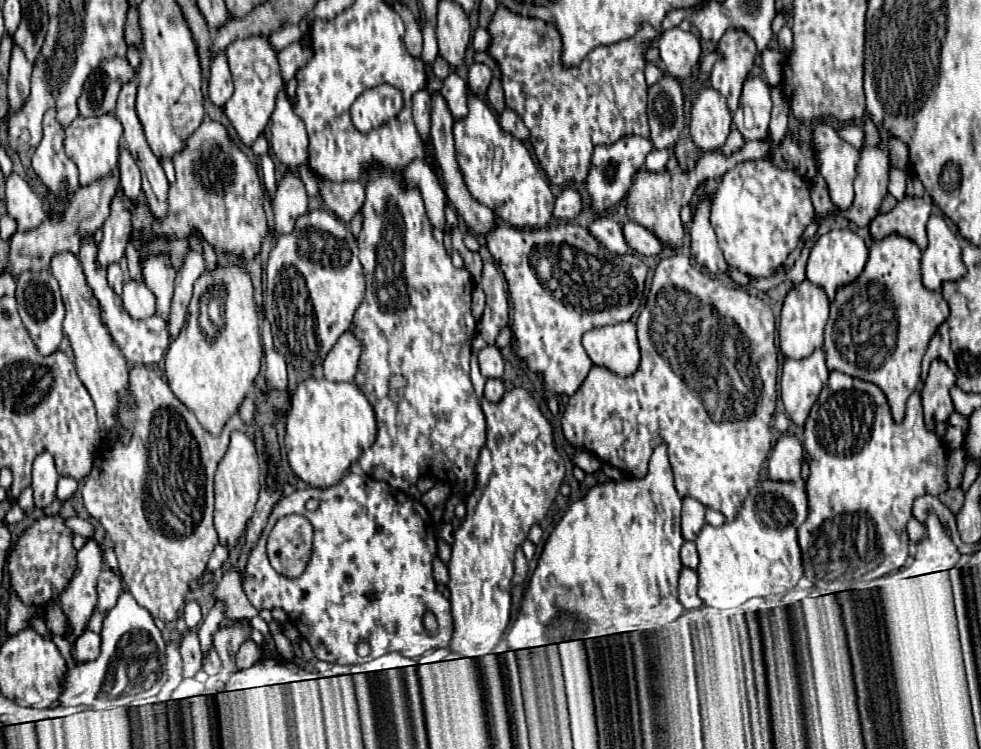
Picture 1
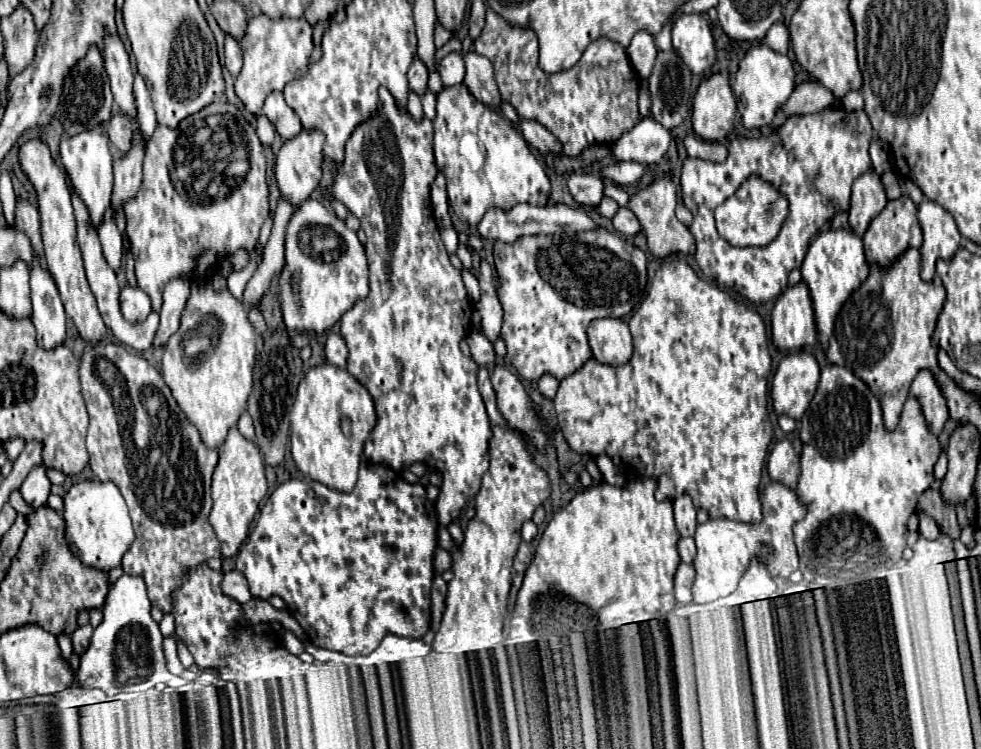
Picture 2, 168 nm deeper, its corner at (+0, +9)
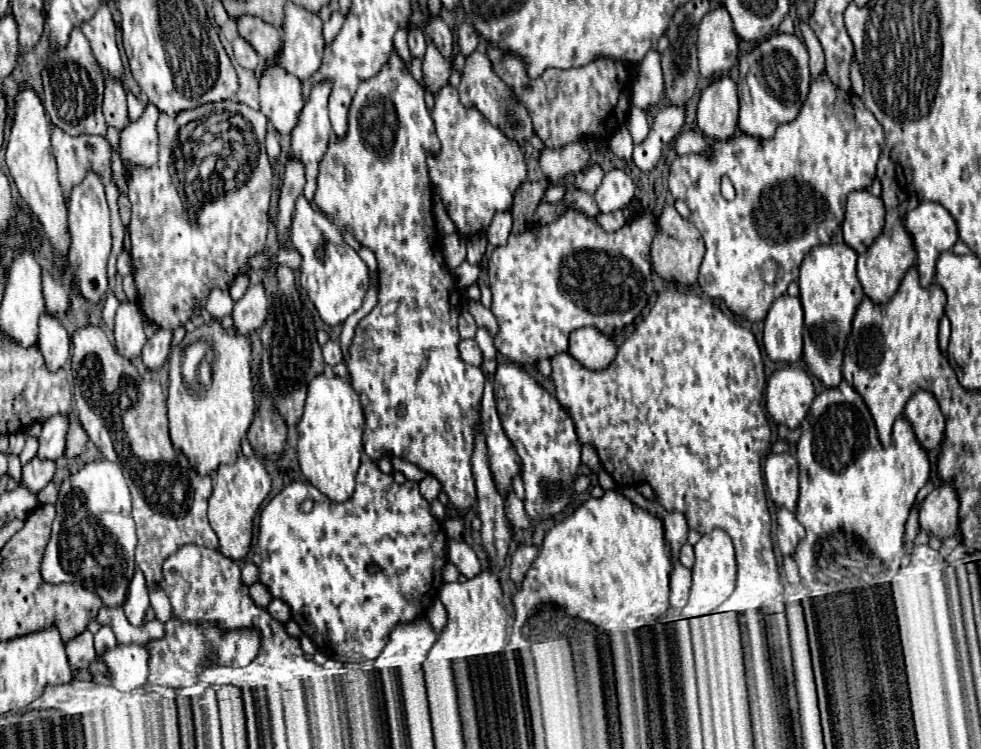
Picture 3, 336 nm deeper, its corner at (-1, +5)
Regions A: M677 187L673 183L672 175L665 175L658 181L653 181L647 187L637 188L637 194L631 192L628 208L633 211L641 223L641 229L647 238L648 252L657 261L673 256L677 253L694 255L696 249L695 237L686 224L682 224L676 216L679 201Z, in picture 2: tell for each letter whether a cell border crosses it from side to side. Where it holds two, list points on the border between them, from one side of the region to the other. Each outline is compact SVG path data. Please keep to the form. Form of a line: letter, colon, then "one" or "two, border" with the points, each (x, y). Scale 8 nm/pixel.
A: one

